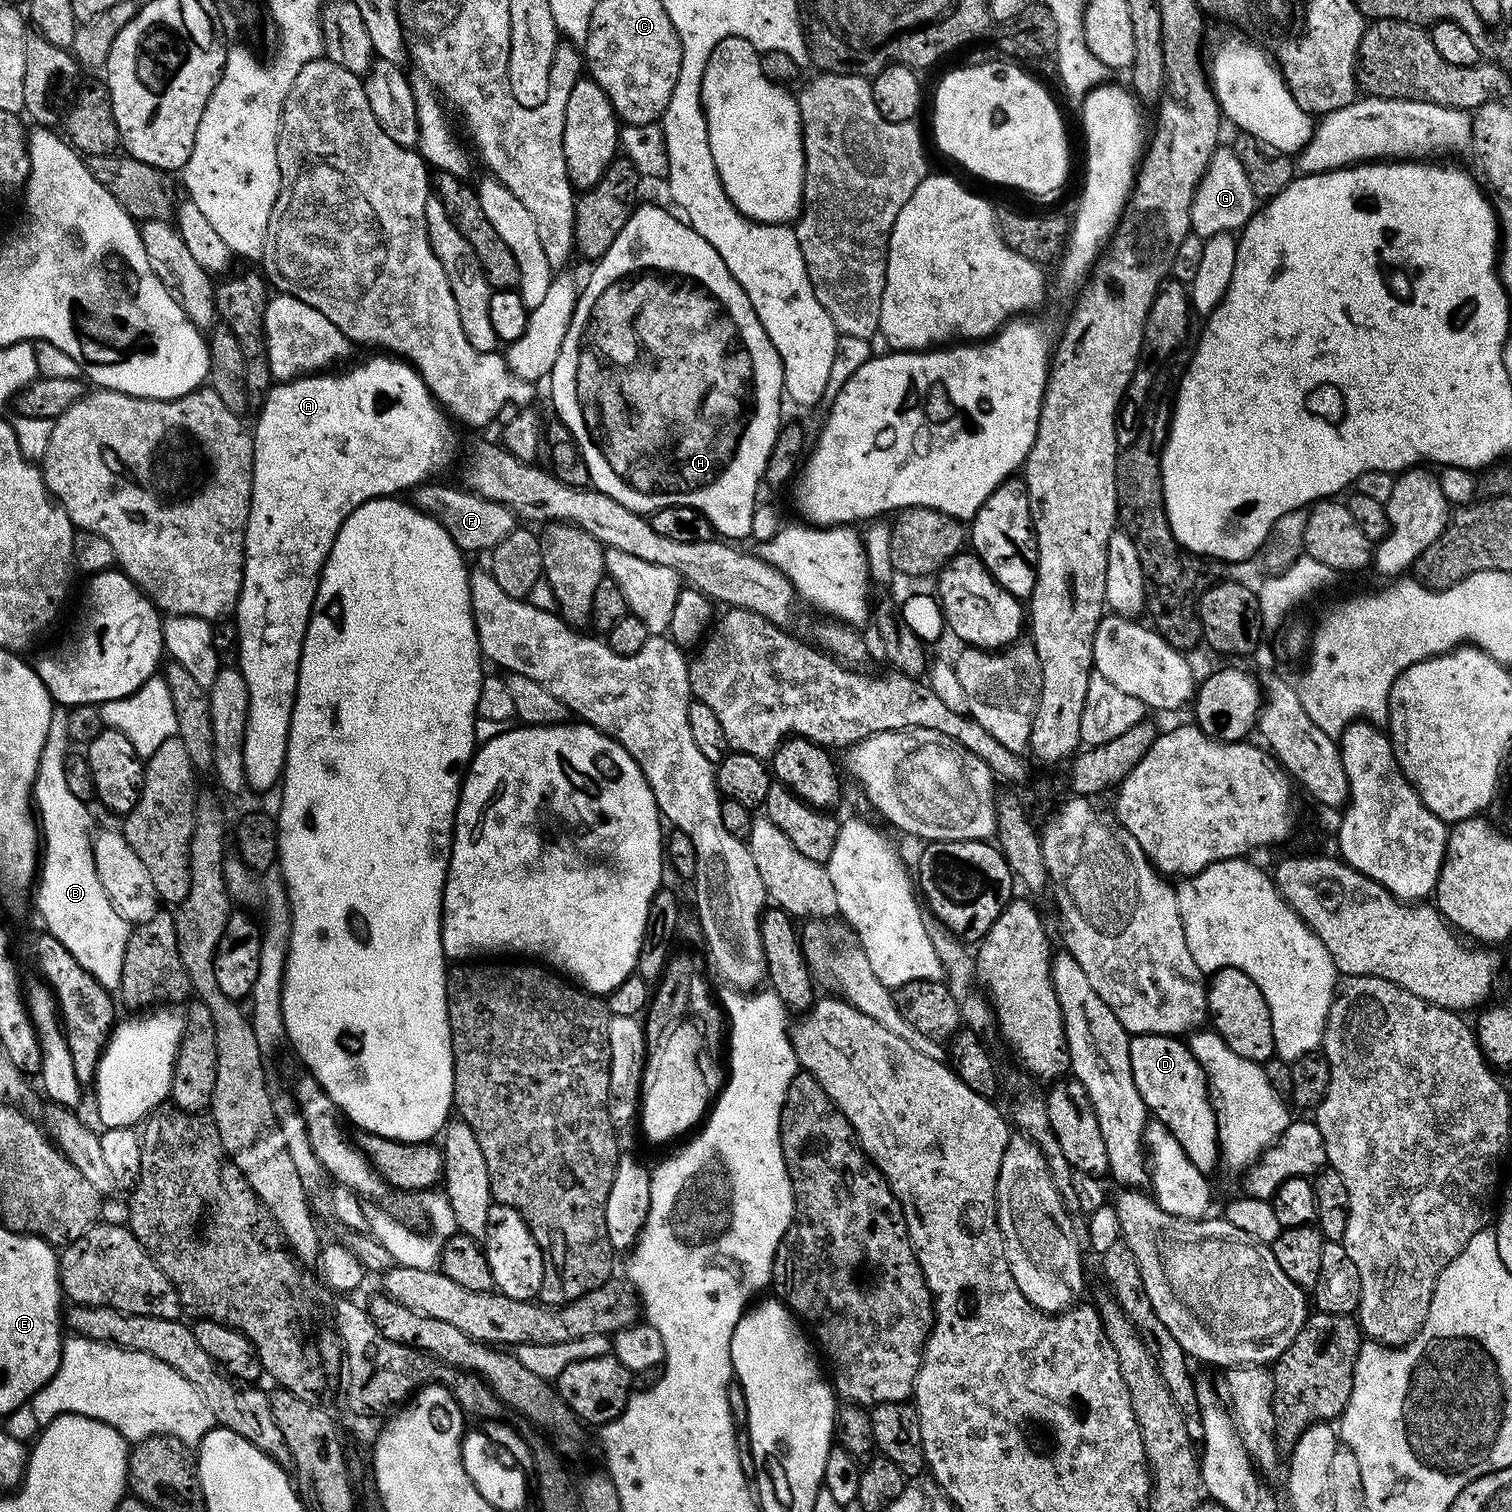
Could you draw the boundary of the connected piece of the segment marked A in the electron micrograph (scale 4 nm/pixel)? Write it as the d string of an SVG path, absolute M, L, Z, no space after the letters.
M392 354L376 355L380 356L372 356L369 360L364 360L361 364L346 369L345 372L313 374L300 376L297 380L273 383L259 405L259 408L261 407L260 417L256 420L256 428L254 424L252 437L252 501L250 502L248 525L244 531L244 581L234 613L234 621L237 624L236 641L239 644L238 667L242 678L246 678L246 690L250 690L250 706L242 742L244 783L257 794L268 789L275 789L284 775L290 718L294 710L294 698L298 686L298 666L304 645L304 632L308 629L308 619L312 613L314 598L320 585L320 575L324 569L326 558L334 546L334 538L338 534L338 530L343 526L346 517L366 501L392 498L397 494L407 493L417 484L425 483L429 477L439 477L436 476L439 472L444 472L451 466L452 454L456 450L456 432L452 429L453 421L442 411L436 399L432 397L432 391L428 389L426 382L417 374L415 368L407 360L397 358Z

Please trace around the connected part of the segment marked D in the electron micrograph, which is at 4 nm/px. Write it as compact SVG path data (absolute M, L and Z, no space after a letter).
M1137 1033L1129 1039L1128 1046L1132 1077L1142 1094L1143 1104L1170 1130L1190 1162L1200 1172L1212 1173L1220 1162L1219 1128L1207 1076L1200 1064L1187 1045L1172 1036Z

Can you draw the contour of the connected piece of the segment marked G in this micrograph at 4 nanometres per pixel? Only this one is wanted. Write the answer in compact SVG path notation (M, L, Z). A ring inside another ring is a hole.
M1217 147L1216 153L1210 158L1192 199L1190 222L1192 232L1197 236L1207 238L1217 236L1220 232L1235 233L1243 229L1249 218L1258 211L1258 198L1254 190L1250 190L1246 170L1242 170L1242 162L1238 162L1238 154L1231 147L1224 147Z

